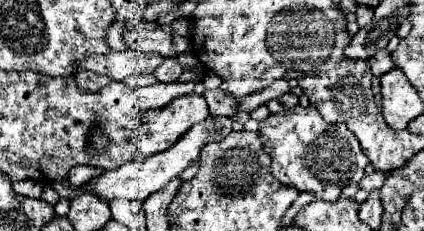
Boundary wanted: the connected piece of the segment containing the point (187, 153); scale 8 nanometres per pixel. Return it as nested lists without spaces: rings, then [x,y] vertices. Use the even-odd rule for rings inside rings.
[[[207,117],[203,123],[197,123],[189,133],[185,133],[185,137],[181,137],[181,141],[177,141],[177,145],[173,145],[173,149],[151,155],[143,161],[129,161],[113,171],[105,171],[103,175],[87,181],[85,191],[91,191],[93,195],[101,197],[101,201],[107,201],[107,203],[111,203],[115,199],[145,201],[151,193],[165,187],[173,177],[183,173],[195,159],[199,159],[203,145],[213,143],[213,141],[223,141],[229,133],[231,133],[231,121],[227,117]]]

